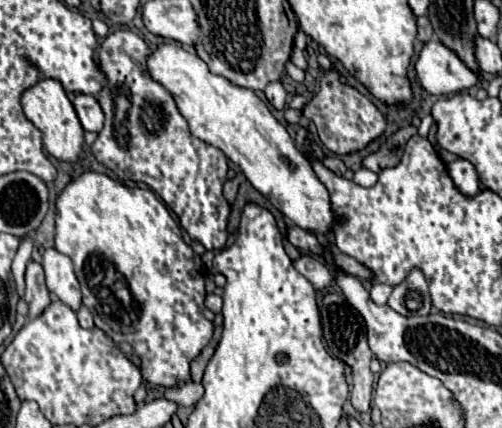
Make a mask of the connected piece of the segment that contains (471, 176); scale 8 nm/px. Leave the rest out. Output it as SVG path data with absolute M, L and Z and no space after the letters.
M455 160L455 162L447 164L447 170L449 170L449 176L453 178L455 186L459 188L459 192L463 192L465 196L475 196L475 192L481 190L479 176L471 162Z

